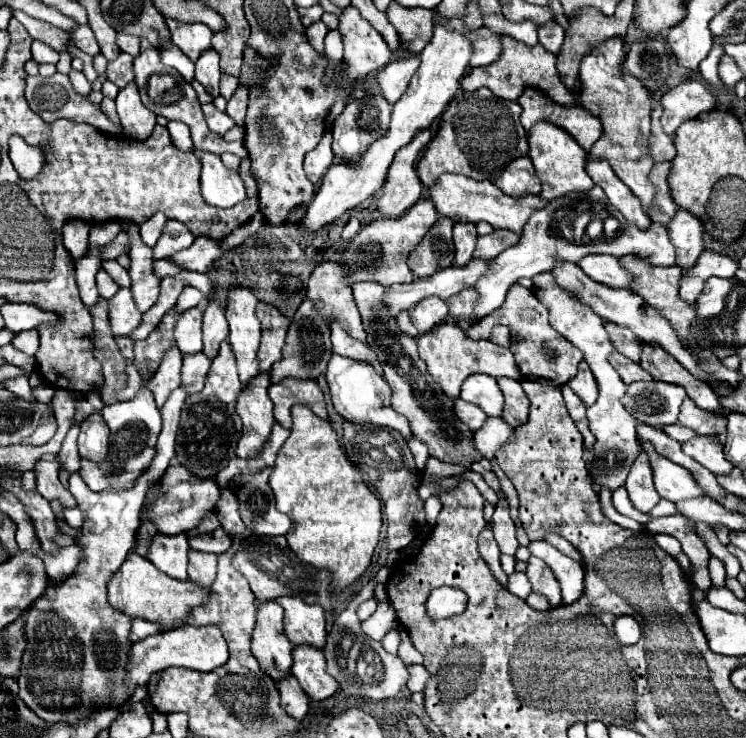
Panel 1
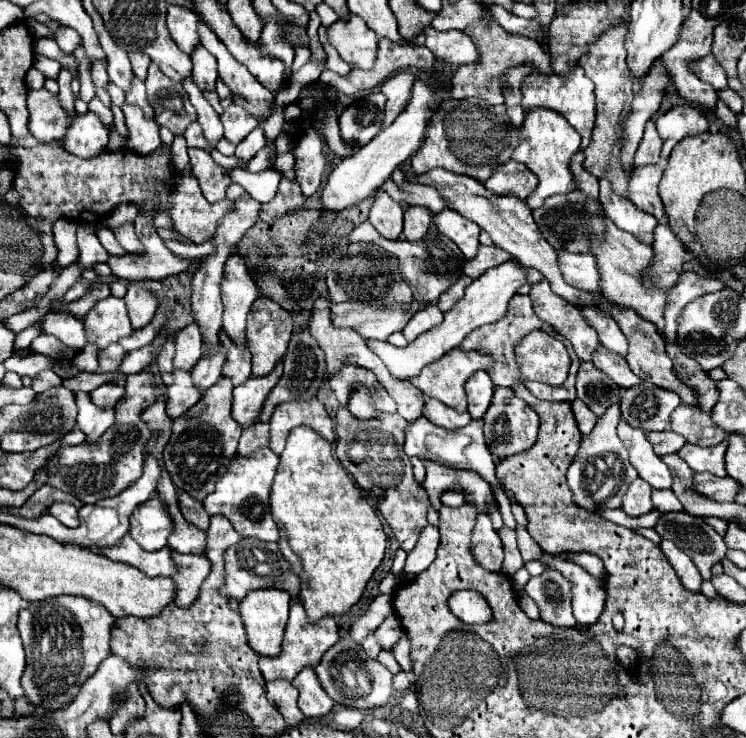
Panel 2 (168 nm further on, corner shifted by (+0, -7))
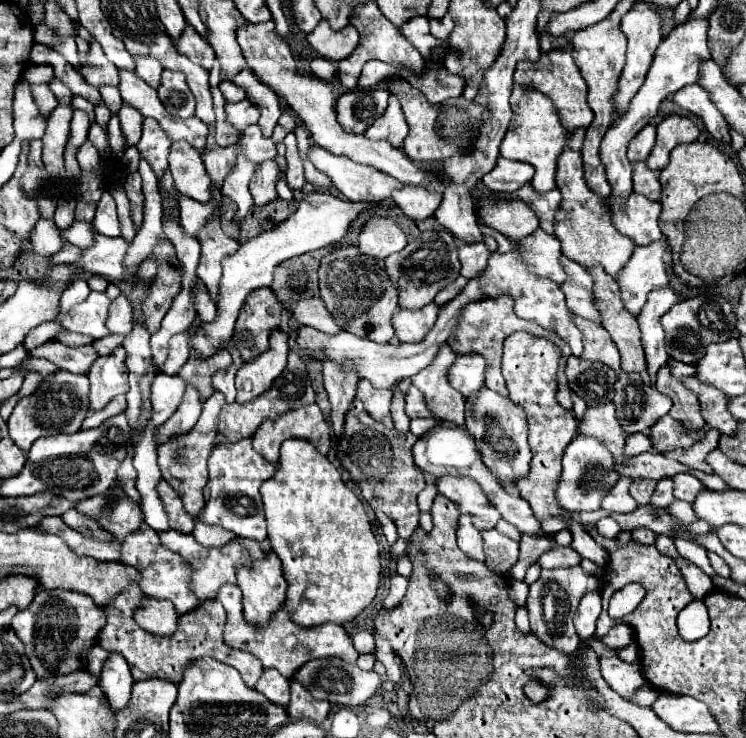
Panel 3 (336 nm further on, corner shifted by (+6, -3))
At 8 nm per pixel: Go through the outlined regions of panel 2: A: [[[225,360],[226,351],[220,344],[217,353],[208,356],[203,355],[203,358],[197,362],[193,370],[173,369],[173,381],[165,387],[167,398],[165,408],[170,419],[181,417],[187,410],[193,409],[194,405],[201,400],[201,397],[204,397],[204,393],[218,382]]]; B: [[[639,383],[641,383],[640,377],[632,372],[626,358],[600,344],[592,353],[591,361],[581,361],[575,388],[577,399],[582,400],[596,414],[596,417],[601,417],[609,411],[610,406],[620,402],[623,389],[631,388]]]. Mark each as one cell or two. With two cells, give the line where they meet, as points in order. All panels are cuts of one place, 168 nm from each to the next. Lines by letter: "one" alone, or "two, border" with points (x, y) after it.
A: two, border (191, 371), (190, 381), (201, 396)
B: two, border (590, 361), (606, 374), (622, 389)

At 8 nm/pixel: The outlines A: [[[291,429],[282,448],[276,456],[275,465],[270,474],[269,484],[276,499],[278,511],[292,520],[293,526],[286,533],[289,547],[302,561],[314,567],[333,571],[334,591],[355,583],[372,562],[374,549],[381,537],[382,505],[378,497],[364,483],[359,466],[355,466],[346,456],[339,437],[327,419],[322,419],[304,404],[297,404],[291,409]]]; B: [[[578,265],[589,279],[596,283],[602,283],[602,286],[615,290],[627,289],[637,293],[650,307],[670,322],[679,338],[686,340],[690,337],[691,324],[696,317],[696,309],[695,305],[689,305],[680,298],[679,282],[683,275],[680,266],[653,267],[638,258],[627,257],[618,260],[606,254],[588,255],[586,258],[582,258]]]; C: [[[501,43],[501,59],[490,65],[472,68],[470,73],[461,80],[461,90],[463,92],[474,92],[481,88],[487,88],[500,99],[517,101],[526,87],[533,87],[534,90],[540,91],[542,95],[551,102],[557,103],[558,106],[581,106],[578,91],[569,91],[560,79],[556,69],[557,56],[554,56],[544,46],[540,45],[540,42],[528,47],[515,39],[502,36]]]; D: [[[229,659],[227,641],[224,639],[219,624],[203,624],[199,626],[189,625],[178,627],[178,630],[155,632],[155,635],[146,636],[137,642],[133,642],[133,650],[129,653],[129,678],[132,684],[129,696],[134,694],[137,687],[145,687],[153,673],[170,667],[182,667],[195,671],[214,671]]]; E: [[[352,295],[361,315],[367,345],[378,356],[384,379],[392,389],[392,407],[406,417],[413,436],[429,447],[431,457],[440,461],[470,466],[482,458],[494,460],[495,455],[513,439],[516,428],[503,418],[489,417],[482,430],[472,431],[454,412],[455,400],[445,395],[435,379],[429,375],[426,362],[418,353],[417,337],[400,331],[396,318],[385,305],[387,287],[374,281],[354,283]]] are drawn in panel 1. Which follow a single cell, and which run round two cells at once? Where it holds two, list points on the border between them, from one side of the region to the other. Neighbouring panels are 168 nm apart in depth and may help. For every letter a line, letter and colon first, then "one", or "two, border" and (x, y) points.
A: one
B: two, border (619, 259), (633, 274), (631, 289)
C: one
D: one
E: two, border (475, 431), (473, 441), (483, 457)

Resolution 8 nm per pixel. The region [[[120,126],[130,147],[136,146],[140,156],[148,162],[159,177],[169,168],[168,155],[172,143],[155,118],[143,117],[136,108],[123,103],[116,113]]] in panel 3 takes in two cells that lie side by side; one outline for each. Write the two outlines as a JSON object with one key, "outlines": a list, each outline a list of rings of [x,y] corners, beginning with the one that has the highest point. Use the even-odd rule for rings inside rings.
{"outlines":[[[[126,103],[120,105],[116,114],[120,119],[121,130],[127,141],[127,145],[129,147],[137,146],[140,137],[142,137],[142,122],[144,117],[136,108]]],[[[144,117],[142,137],[140,137],[136,148],[140,151],[142,159],[152,167],[157,177],[166,168],[169,168],[168,155],[170,155],[172,143],[155,118]]]]}

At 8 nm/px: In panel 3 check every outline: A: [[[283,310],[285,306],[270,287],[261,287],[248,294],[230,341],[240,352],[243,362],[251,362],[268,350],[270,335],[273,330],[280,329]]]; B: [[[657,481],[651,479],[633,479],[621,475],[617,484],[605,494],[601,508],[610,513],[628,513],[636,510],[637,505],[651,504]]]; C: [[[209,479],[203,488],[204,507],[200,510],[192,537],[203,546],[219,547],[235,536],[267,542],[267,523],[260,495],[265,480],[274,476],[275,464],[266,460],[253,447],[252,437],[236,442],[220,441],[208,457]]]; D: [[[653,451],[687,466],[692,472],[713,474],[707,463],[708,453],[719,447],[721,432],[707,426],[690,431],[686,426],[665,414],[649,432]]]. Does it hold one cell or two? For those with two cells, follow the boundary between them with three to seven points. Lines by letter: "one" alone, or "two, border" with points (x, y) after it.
A: one
B: two, border (633, 479), (629, 485), (629, 494), (637, 504)
C: two, border (197, 520), (219, 525), (235, 535)
D: two, border (705, 427), (704, 435), (689, 447), (676, 447), (664, 453)

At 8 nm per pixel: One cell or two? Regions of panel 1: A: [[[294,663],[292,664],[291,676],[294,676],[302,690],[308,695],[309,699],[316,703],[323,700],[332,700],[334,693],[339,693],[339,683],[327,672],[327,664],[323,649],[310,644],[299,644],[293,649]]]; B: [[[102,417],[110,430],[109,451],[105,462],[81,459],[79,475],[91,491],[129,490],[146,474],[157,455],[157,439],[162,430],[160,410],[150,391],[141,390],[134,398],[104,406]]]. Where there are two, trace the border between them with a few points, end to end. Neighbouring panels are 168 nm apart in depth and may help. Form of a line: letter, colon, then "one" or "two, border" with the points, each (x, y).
A: one
B: one

